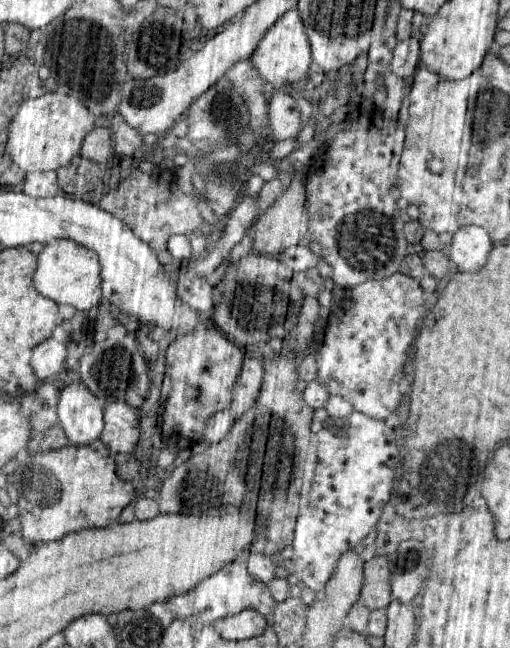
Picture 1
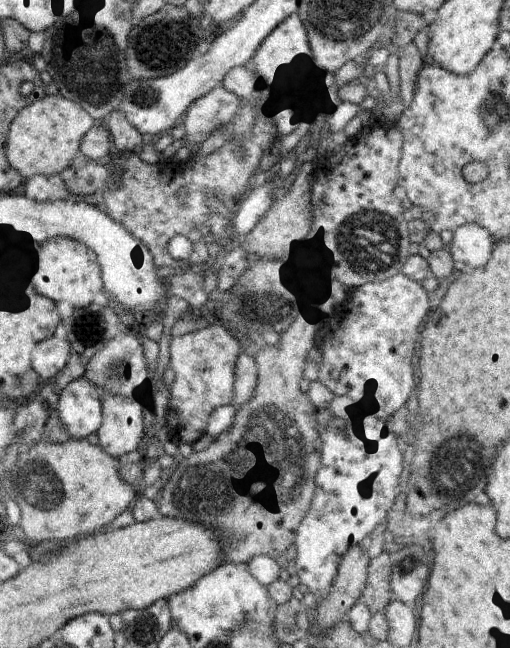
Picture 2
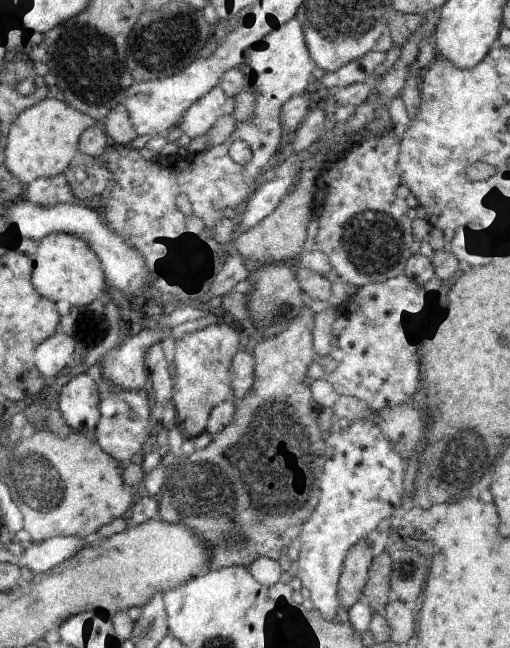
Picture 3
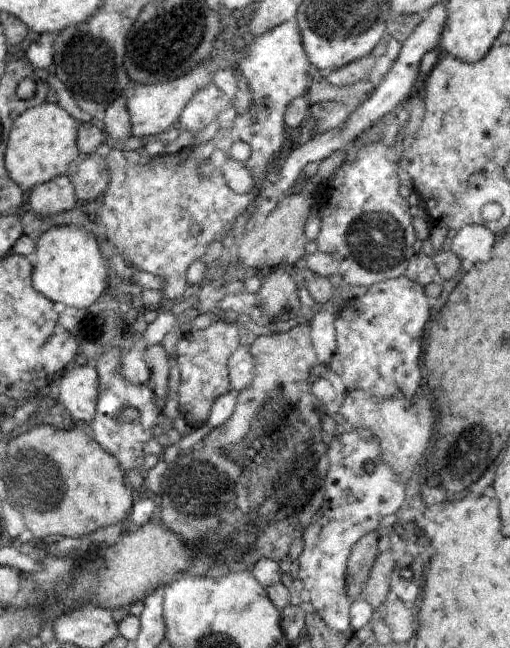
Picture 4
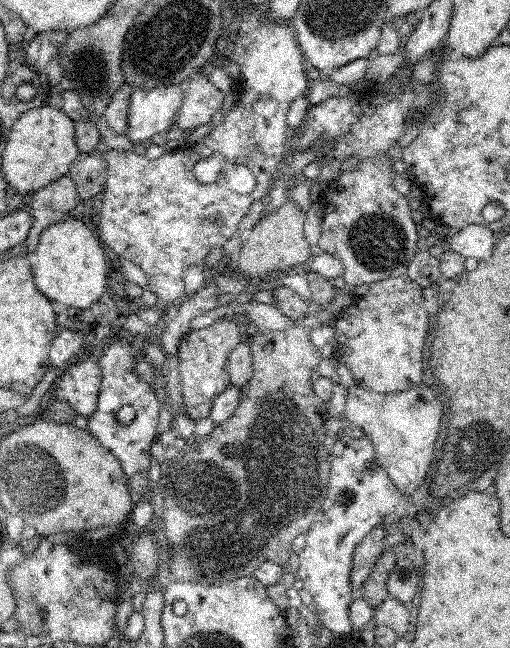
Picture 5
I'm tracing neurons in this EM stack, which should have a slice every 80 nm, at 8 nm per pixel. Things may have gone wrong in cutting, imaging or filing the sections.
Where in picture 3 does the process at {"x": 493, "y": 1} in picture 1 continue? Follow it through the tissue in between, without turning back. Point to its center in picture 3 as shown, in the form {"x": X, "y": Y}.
{"x": 470, "y": 21}

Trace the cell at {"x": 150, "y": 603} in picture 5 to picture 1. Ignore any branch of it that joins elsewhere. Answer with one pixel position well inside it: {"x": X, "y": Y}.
{"x": 142, "y": 638}

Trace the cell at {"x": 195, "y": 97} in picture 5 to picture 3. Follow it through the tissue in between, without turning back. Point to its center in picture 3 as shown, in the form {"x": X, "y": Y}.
{"x": 201, "y": 116}

